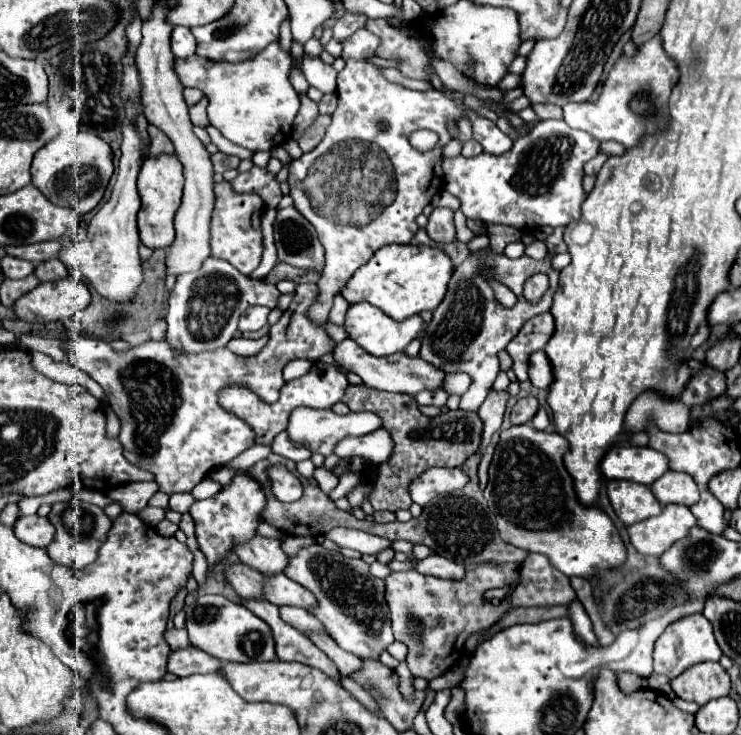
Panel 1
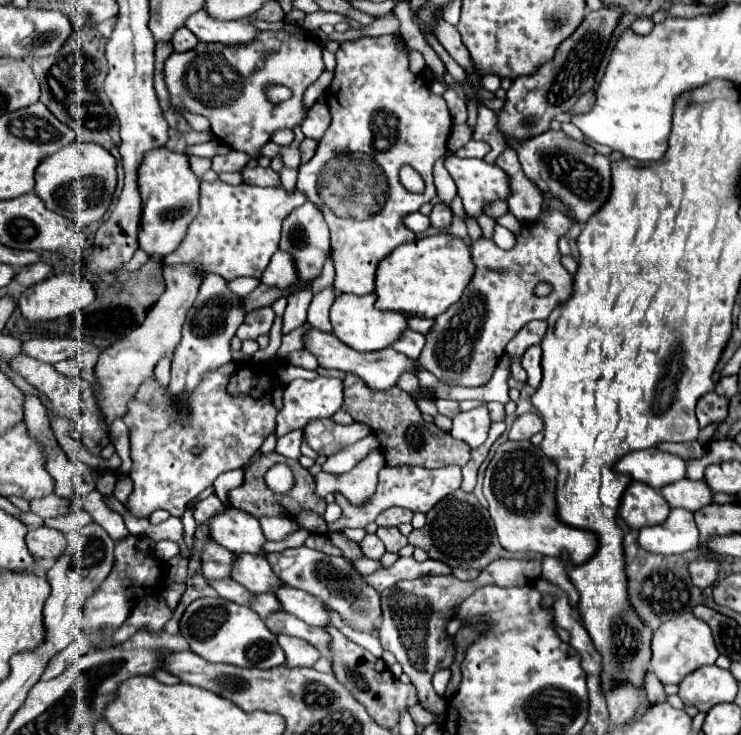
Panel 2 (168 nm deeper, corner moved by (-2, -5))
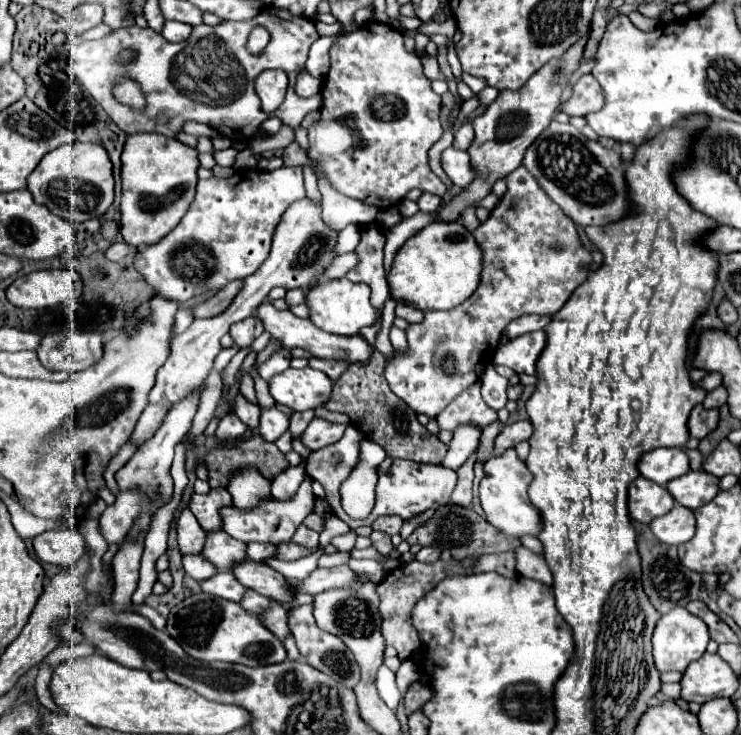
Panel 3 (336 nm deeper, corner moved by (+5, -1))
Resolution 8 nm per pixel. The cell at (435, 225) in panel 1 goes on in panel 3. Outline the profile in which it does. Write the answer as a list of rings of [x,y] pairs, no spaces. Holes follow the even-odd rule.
[[[422,193],[420,199],[416,201],[420,211],[426,211],[426,213],[432,213],[434,209],[438,209],[438,205],[442,203],[442,199],[438,195],[432,195],[432,193]]]

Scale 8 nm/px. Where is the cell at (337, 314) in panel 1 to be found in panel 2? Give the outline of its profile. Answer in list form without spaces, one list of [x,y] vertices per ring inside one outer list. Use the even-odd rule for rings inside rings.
[[[303,203],[301,207],[293,209],[283,221],[281,229],[281,241],[279,249],[285,249],[287,253],[293,253],[293,263],[297,265],[297,277],[317,277],[321,275],[323,263],[329,257],[329,229],[325,225],[325,219],[321,211],[313,203]]]

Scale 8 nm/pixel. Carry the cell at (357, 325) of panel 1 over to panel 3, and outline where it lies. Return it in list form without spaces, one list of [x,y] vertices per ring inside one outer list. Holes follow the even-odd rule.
[[[330,279],[314,285],[306,291],[306,305],[310,309],[310,321],[324,331],[328,325],[328,333],[336,335],[356,335],[362,327],[374,325],[380,317],[380,313],[370,305],[370,289],[348,279]]]

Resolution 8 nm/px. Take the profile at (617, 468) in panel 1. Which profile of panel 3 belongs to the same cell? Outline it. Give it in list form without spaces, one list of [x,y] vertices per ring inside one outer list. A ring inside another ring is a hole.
[[[668,447],[654,449],[642,455],[638,463],[638,471],[642,477],[650,481],[658,485],[666,485],[668,481],[690,471],[688,455],[682,449],[668,449]]]

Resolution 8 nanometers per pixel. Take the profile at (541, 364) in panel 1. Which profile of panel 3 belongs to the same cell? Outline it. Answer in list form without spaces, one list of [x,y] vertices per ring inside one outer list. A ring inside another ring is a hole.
[[[534,331],[526,333],[522,337],[516,337],[514,341],[508,341],[506,345],[498,347],[494,353],[494,363],[506,365],[514,369],[516,373],[536,373],[536,361],[546,347],[546,333]]]

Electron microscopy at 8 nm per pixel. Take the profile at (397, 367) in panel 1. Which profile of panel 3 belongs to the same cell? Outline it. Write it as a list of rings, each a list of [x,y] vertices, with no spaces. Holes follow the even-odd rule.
[[[266,301],[262,305],[258,305],[258,309],[254,311],[254,317],[260,319],[264,325],[264,331],[268,331],[270,337],[280,341],[282,347],[286,347],[286,349],[302,347],[302,349],[308,349],[312,353],[312,357],[346,359],[348,363],[356,363],[356,361],[366,363],[372,355],[372,347],[360,335],[358,337],[334,337],[334,333],[322,333],[322,329],[318,329],[310,319],[300,319],[292,311],[280,311],[272,303],[266,303]]]

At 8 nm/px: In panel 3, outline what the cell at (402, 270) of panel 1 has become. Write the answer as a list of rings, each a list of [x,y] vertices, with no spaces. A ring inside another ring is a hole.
[[[430,223],[414,237],[410,237],[392,263],[388,275],[390,295],[396,301],[426,309],[454,309],[466,301],[480,285],[482,273],[482,249],[474,241],[474,235],[460,223]]]

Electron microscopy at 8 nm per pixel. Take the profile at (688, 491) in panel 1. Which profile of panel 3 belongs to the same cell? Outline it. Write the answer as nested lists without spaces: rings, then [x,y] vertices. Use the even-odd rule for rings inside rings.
[[[690,471],[674,481],[670,481],[666,487],[670,489],[672,497],[688,507],[688,509],[698,509],[704,503],[710,503],[718,495],[718,483],[720,479],[706,473],[706,471]]]

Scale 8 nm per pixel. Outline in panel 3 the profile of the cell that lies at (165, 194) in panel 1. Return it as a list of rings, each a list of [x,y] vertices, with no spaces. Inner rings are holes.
[[[158,133],[128,135],[122,151],[122,227],[126,243],[140,247],[158,243],[188,211],[198,183],[198,151]]]

